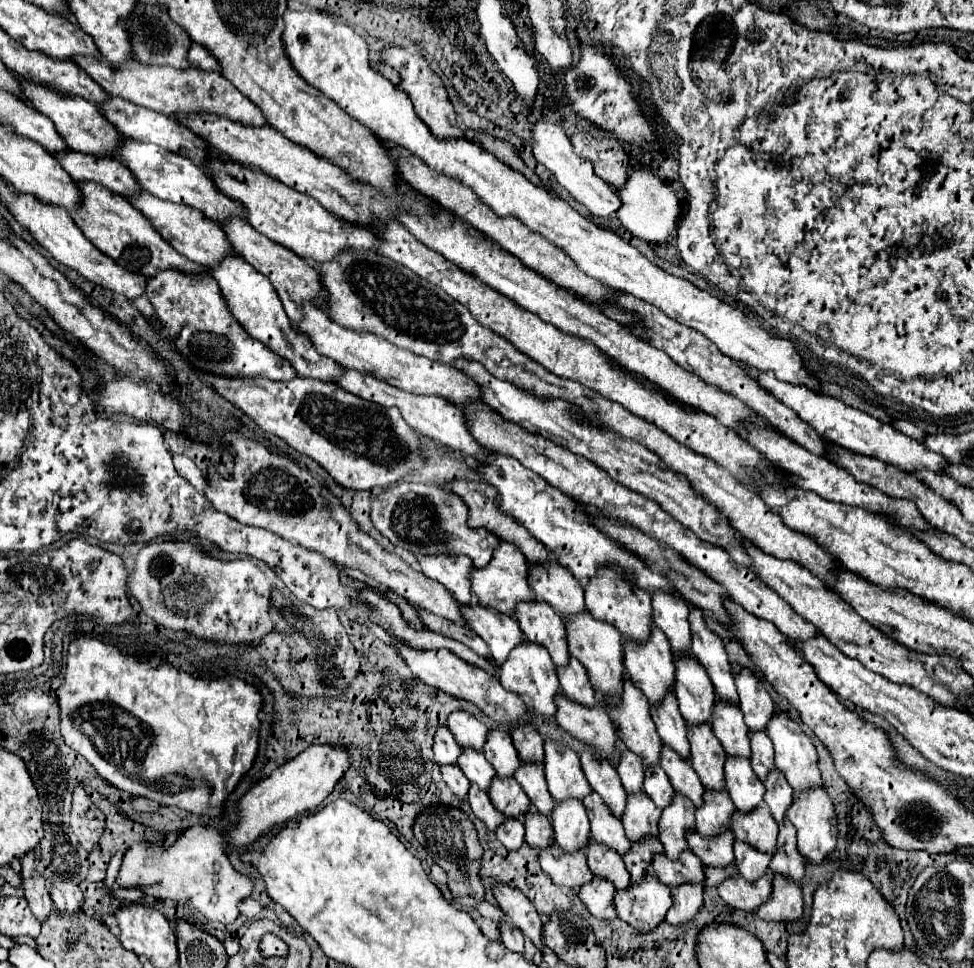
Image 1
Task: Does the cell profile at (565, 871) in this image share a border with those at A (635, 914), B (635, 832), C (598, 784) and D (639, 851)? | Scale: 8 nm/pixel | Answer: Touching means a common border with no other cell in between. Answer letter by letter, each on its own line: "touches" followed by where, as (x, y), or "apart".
A: apart
B: apart
C: apart
D: apart

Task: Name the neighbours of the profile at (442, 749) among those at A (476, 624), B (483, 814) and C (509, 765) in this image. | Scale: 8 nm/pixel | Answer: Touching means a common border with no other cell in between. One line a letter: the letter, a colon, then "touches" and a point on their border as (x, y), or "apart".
A: apart
B: apart
C: apart

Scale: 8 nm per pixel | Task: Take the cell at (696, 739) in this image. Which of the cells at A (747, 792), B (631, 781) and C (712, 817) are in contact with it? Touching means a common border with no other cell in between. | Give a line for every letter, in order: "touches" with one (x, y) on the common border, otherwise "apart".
A: touches (723, 772)
B: apart
C: touches (714, 788)

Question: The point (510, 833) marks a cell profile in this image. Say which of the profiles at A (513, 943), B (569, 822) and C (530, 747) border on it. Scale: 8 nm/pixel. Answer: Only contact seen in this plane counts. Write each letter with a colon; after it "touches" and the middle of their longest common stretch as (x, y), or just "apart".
A: apart
B: apart
C: apart

